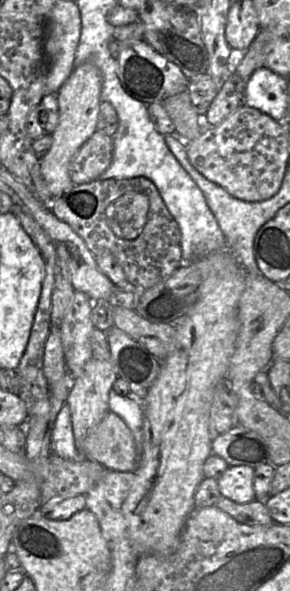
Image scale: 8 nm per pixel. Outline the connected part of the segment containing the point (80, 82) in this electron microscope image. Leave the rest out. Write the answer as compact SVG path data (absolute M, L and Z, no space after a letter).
M85 62L73 69L68 79L56 93L59 123L51 134L53 141L50 149L40 157L41 174L51 198L60 196L74 186L69 175L69 164L81 146L97 130L101 87L101 72L94 64Z

